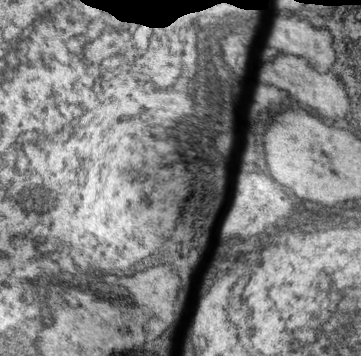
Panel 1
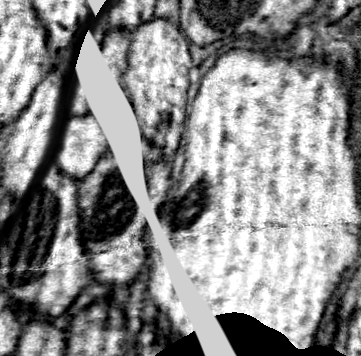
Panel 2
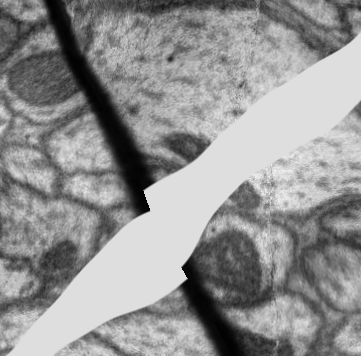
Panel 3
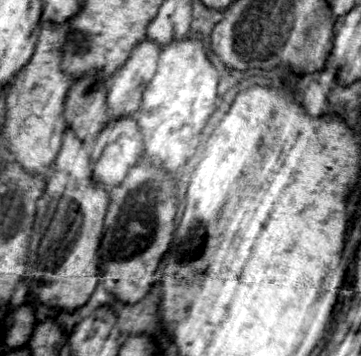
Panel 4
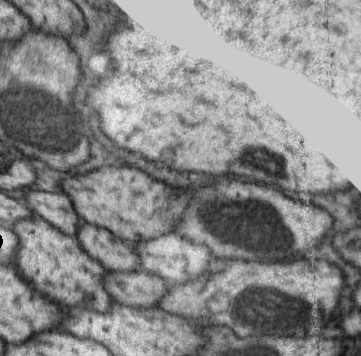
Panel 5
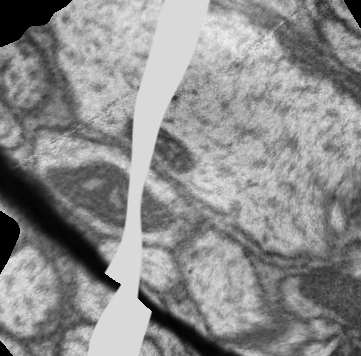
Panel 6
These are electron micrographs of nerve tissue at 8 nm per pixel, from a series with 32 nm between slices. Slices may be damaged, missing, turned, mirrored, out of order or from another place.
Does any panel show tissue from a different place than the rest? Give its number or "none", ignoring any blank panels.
1

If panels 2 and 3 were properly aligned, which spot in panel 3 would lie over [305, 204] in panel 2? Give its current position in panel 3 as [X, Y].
[229, 60]

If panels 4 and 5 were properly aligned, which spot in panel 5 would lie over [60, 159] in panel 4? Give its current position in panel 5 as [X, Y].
[193, 313]

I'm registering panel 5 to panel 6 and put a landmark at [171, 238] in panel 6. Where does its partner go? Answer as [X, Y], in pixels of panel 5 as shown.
[175, 222]

